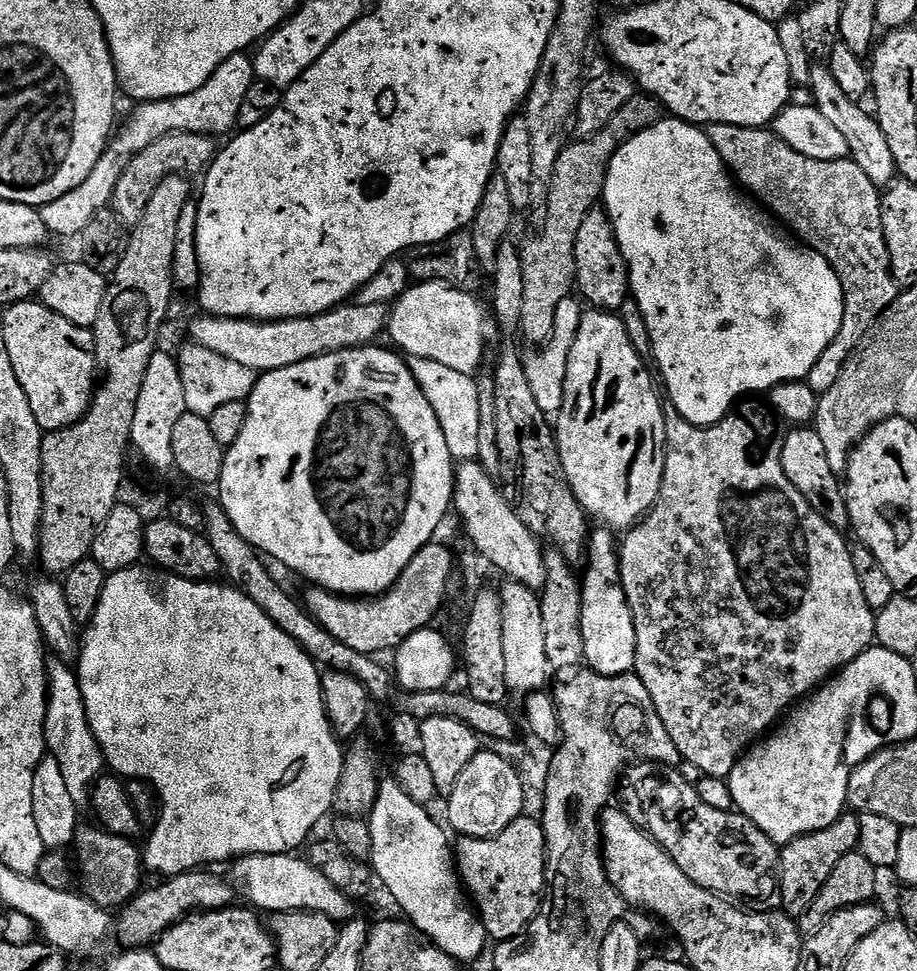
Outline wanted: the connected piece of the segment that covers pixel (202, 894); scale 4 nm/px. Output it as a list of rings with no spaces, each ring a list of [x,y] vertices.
[[[215,871],[183,872],[177,876],[161,879],[159,881],[161,884],[157,888],[145,887],[137,892],[119,913],[120,921],[118,919],[115,921],[114,936],[129,949],[143,949],[159,940],[168,925],[175,924],[185,916],[191,916],[193,912],[213,912],[219,908],[233,907],[235,900],[232,899],[235,898],[237,889],[227,879],[224,881],[222,877],[215,876],[212,872]]]

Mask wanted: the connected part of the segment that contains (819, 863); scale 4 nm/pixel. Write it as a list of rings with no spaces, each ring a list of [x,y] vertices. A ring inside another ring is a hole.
[[[845,814],[830,826],[817,832],[807,832],[804,836],[794,838],[780,848],[780,862],[778,865],[778,901],[779,907],[785,914],[799,918],[806,914],[806,910],[818,898],[818,890],[826,886],[826,878],[838,866],[838,861],[846,854],[857,851],[858,819],[855,815]]]

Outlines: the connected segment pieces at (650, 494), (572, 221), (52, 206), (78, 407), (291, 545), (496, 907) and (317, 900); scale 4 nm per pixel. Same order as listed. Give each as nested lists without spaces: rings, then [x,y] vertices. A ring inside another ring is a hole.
[[[588,310],[581,315],[578,334],[574,338],[574,346],[570,346],[570,358],[566,362],[566,382],[564,383],[564,394],[559,397],[560,417],[554,420],[554,431],[556,433],[556,445],[560,451],[560,461],[564,467],[564,477],[567,478],[569,486],[572,487],[576,500],[583,506],[585,513],[593,521],[599,522],[609,530],[627,530],[635,528],[641,520],[647,516],[649,510],[660,493],[662,486],[662,474],[664,473],[664,453],[666,445],[666,422],[664,421],[664,404],[652,385],[652,376],[648,373],[645,357],[639,356],[630,342],[630,334],[626,334],[626,326],[620,321],[616,312],[605,312],[603,310]]]
[[[638,94],[602,126],[592,136],[576,138],[565,143],[562,151],[558,154],[558,162],[554,162],[554,174],[548,183],[548,196],[542,205],[544,211],[544,225],[540,228],[537,236],[529,238],[520,248],[522,258],[522,278],[525,280],[522,297],[522,318],[520,319],[520,332],[530,343],[535,346],[543,346],[548,343],[554,334],[554,314],[558,314],[558,305],[563,300],[569,299],[576,288],[576,243],[578,242],[578,230],[582,227],[582,218],[601,203],[604,194],[604,183],[610,162],[614,154],[630,138],[634,138],[642,130],[654,126],[658,121],[665,119],[666,109],[659,104],[653,96]]]
[[[239,52],[226,58],[226,62],[222,62],[222,66],[218,66],[218,70],[214,70],[211,78],[202,86],[198,86],[194,94],[182,94],[178,98],[137,103],[133,107],[136,109],[132,112],[132,121],[125,126],[121,134],[119,131],[115,137],[114,146],[109,147],[108,151],[102,154],[90,178],[86,178],[82,186],[70,190],[70,194],[62,194],[62,198],[45,204],[39,209],[42,222],[48,227],[49,233],[53,237],[79,237],[86,222],[90,222],[90,218],[94,218],[111,205],[114,186],[129,160],[137,152],[146,150],[146,146],[154,146],[158,138],[166,138],[171,132],[193,132],[213,138],[220,138],[223,132],[231,133],[237,127],[238,109],[242,107],[250,86],[256,81],[256,66],[253,57],[248,52]]]
[[[35,299],[7,305],[3,312],[6,350],[10,354],[14,374],[18,374],[22,390],[26,390],[30,410],[34,410],[34,418],[38,418],[38,426],[49,433],[78,423],[92,404],[92,390],[96,382],[91,331],[74,326],[74,322],[66,322],[66,318],[54,314],[54,310]]]
[[[376,347],[347,348],[298,362],[298,366],[263,373],[246,401],[246,426],[242,426],[238,442],[231,444],[224,453],[222,478],[218,485],[218,502],[226,510],[230,522],[234,522],[234,530],[253,544],[257,552],[265,557],[273,556],[282,567],[309,580],[309,585],[353,598],[375,598],[398,582],[402,570],[410,566],[410,558],[414,558],[420,548],[433,543],[435,536],[432,535],[453,507],[454,461],[450,446],[446,446],[446,434],[442,434],[442,426],[438,426],[438,414],[434,414],[434,406],[426,402],[426,394],[422,394],[422,386],[418,386],[414,374],[408,369],[407,359],[391,347]]]
[[[522,814],[496,836],[475,840],[460,836],[454,844],[458,875],[489,937],[512,940],[529,931],[544,895],[544,825],[529,814]]]
[[[296,854],[242,856],[231,865],[231,879],[248,895],[247,903],[264,914],[273,912],[317,912],[343,922],[353,915],[349,897],[343,896],[324,874]]]

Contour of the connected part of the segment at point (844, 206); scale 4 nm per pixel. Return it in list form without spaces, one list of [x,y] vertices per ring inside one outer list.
[[[709,124],[706,131],[714,150],[718,150],[724,165],[734,173],[739,187],[751,193],[777,221],[783,222],[787,231],[799,243],[822,254],[822,258],[830,262],[830,266],[842,282],[844,291],[842,326],[838,326],[834,342],[830,342],[830,346],[822,350],[822,358],[814,362],[810,374],[806,377],[806,383],[818,394],[823,394],[826,390],[830,390],[830,386],[834,386],[834,382],[838,382],[838,374],[842,374],[842,366],[850,358],[852,351],[858,347],[865,334],[874,326],[876,319],[894,303],[898,295],[898,285],[892,273],[890,254],[882,230],[881,189],[867,178],[865,171],[856,165],[852,158],[830,162],[822,162],[818,158],[806,158],[806,154],[798,154],[798,150],[786,146],[786,142],[779,140],[775,131],[768,128]]]

